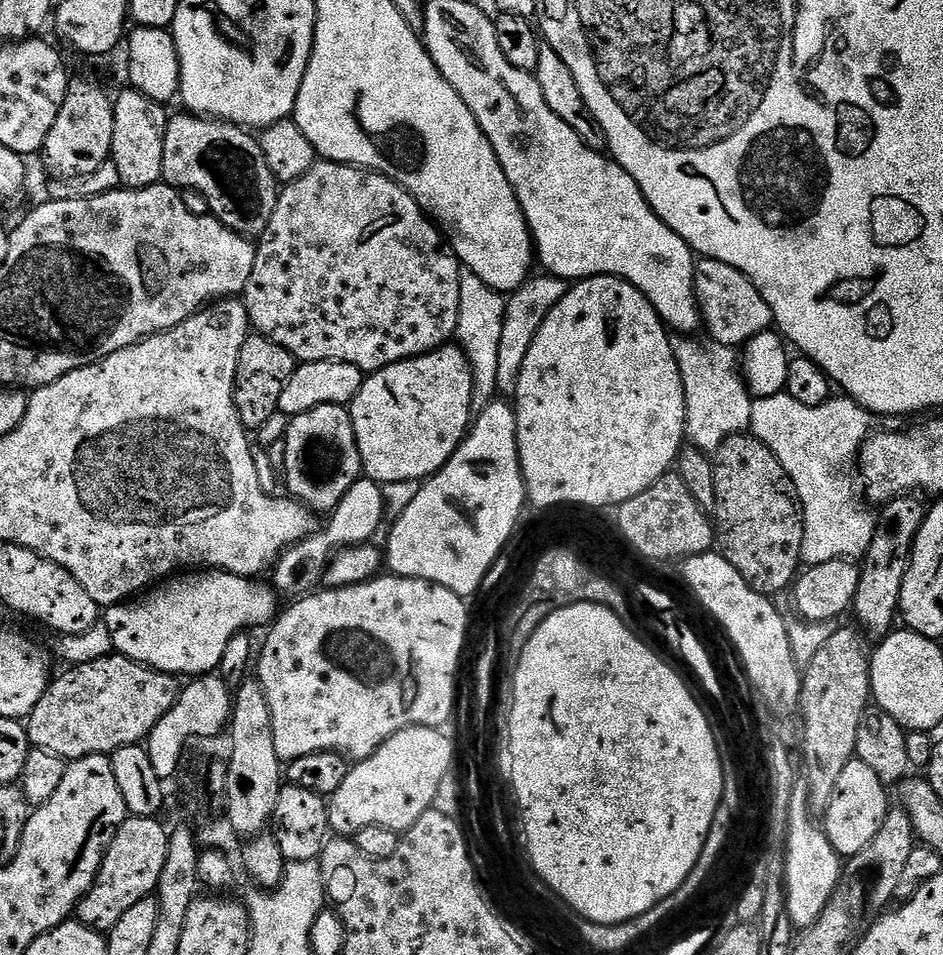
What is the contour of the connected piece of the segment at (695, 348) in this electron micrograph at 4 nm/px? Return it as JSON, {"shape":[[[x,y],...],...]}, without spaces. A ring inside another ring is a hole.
{"shape":[[[676,336],[672,339],[672,349],[675,361],[678,362],[679,373],[682,375],[683,394],[686,398],[687,426],[685,435],[687,441],[706,454],[715,453],[722,442],[729,436],[745,433],[752,425],[753,397],[744,382],[739,351],[732,347],[722,346],[716,341],[708,345],[700,344],[688,336]]]}

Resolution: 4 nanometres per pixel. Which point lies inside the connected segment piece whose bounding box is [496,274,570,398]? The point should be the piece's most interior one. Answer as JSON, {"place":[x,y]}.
{"place":[524,311]}

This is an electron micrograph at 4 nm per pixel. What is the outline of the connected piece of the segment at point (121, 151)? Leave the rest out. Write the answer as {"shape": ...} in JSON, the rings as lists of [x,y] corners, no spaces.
{"shape":[[[127,90],[115,97],[114,110],[114,142],[110,163],[117,168],[120,184],[125,189],[149,188],[152,184],[161,183],[162,150],[166,142],[166,130],[170,112],[163,103],[152,101],[144,93]]]}

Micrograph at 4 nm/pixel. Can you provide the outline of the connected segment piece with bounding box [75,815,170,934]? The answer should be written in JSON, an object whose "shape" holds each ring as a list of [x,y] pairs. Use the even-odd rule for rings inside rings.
{"shape":[[[129,815],[122,822],[118,834],[114,834],[114,842],[104,855],[98,878],[89,892],[80,899],[75,915],[79,923],[87,928],[107,934],[114,926],[118,926],[118,918],[130,910],[130,906],[142,902],[153,895],[158,886],[158,878],[162,878],[162,866],[166,866],[166,850],[168,849],[169,829],[159,824],[153,817]]]}

